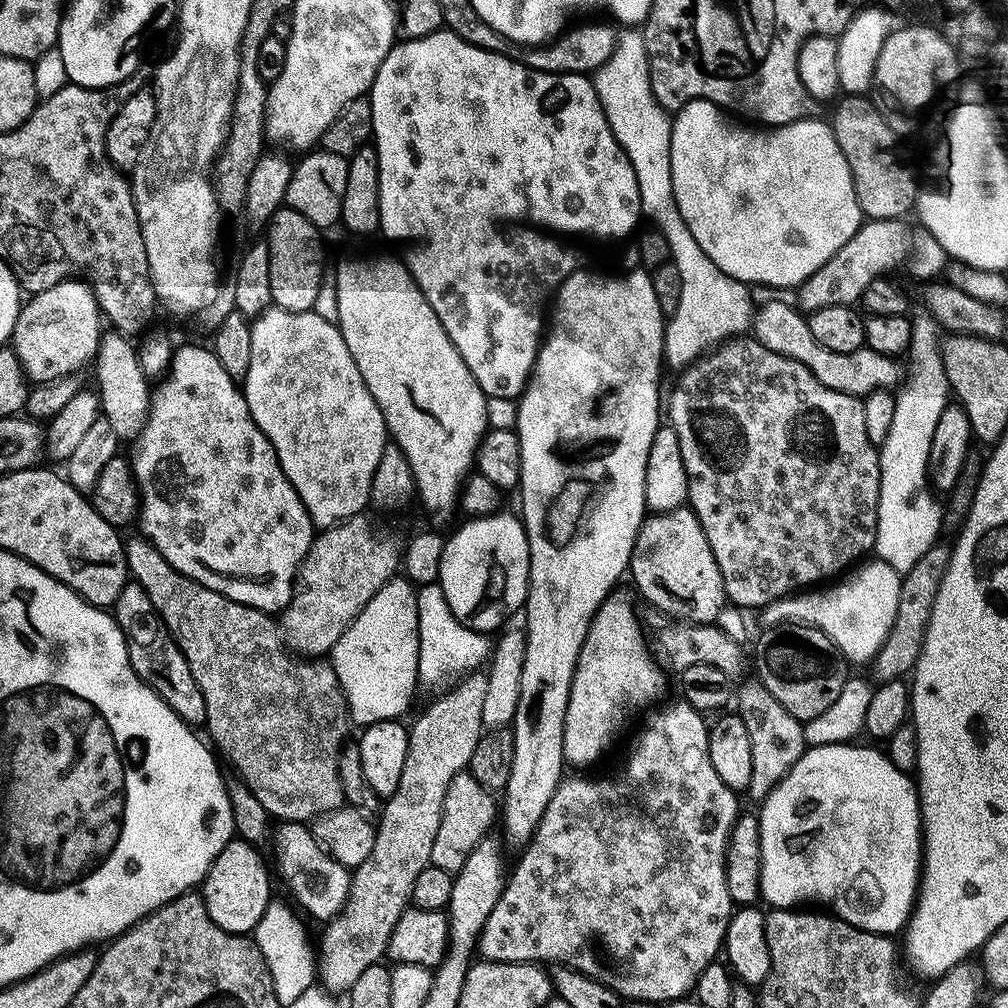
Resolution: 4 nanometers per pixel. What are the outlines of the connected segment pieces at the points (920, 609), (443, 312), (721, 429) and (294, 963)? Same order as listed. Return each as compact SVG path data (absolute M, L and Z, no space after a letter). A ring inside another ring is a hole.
M934 546L910 571L903 573L900 581L900 601L896 610L896 620L888 631L888 639L884 641L881 652L874 660L877 679L885 680L904 678L909 675L920 653L921 642L924 640L924 630L928 625L928 615L932 609L932 600L936 596L936 588L944 577L944 570L948 567L947 547Z
M451 30L431 32L429 36L423 36L417 40L401 39L399 42L393 43L392 47L388 49L386 58L380 63L376 80L370 89L370 99L372 102L372 134L376 157L378 158L378 190L380 191L379 231L381 233L384 232L386 239L393 240L404 251L404 256L402 255L404 267L416 279L416 285L420 287L422 294L430 302L430 306L434 310L438 322L442 322L446 334L449 335L450 342L454 342L458 354L465 360L466 366L470 368L470 374L477 379L478 386L481 387L485 395L488 398L497 396L502 399L516 400L524 392L525 388L528 387L528 382L532 378L532 369L536 366L536 356L540 353L542 333L546 328L546 313L549 311L550 301L553 299L554 293L568 276L571 276L581 266L588 266L591 260L596 260L599 256L605 256L608 260L614 259L615 256L621 256L624 260L628 260L632 256L633 259L634 252L633 249L632 252L628 249L628 239L632 235L632 239L637 235L638 227L636 228L636 223L642 220L642 213L640 211L638 182L634 178L634 166L630 166L626 154L620 149L620 143L614 138L614 134L610 130L610 122L606 122L606 114L598 102L598 94L594 90L591 79L587 75L578 72L534 72L525 64L520 63L519 59L512 57L511 60L510 57L503 56L504 54L500 50L474 46L471 39L458 36Z
M744 334L729 338L719 346L713 347L699 360L692 361L677 375L681 376L677 378L672 393L669 396L667 393L666 396L666 420L674 430L674 434L678 436L678 450L682 456L682 466L686 470L686 478L688 479L687 507L692 509L693 514L696 515L702 526L702 534L708 543L708 551L712 554L712 563L716 564L720 571L720 580L724 584L725 597L735 607L745 610L760 608L763 604L770 603L771 600L773 602L779 601L785 594L791 593L788 592L791 588L804 588L807 584L818 583L819 580L829 579L828 581L831 581L833 578L839 577L845 570L851 569L861 558L867 557L873 551L876 543L876 519L878 518L878 502L880 501L880 457L877 445L872 444L866 434L865 415L863 414L864 400L859 396L852 396L848 392L839 392L830 386L826 386L802 362L768 348L758 339L749 338L747 340L748 338ZM760 404L830 404L830 410L826 410L826 412L830 414L834 424L858 424L858 426L834 426L836 434L838 434L842 458L834 460L832 464L802 464L800 460L796 460L796 456L782 456L782 452L770 454L770 456L758 456L762 460L746 462L746 454L750 452L748 432L744 430L738 416L744 420L754 410L760 412L758 410Z
M279 898L273 899L254 929L254 943L266 962L276 997L284 1006L292 1005L302 995L302 990L314 984L314 964L308 961L308 938L303 924L296 917L297 909L288 904L283 904Z

